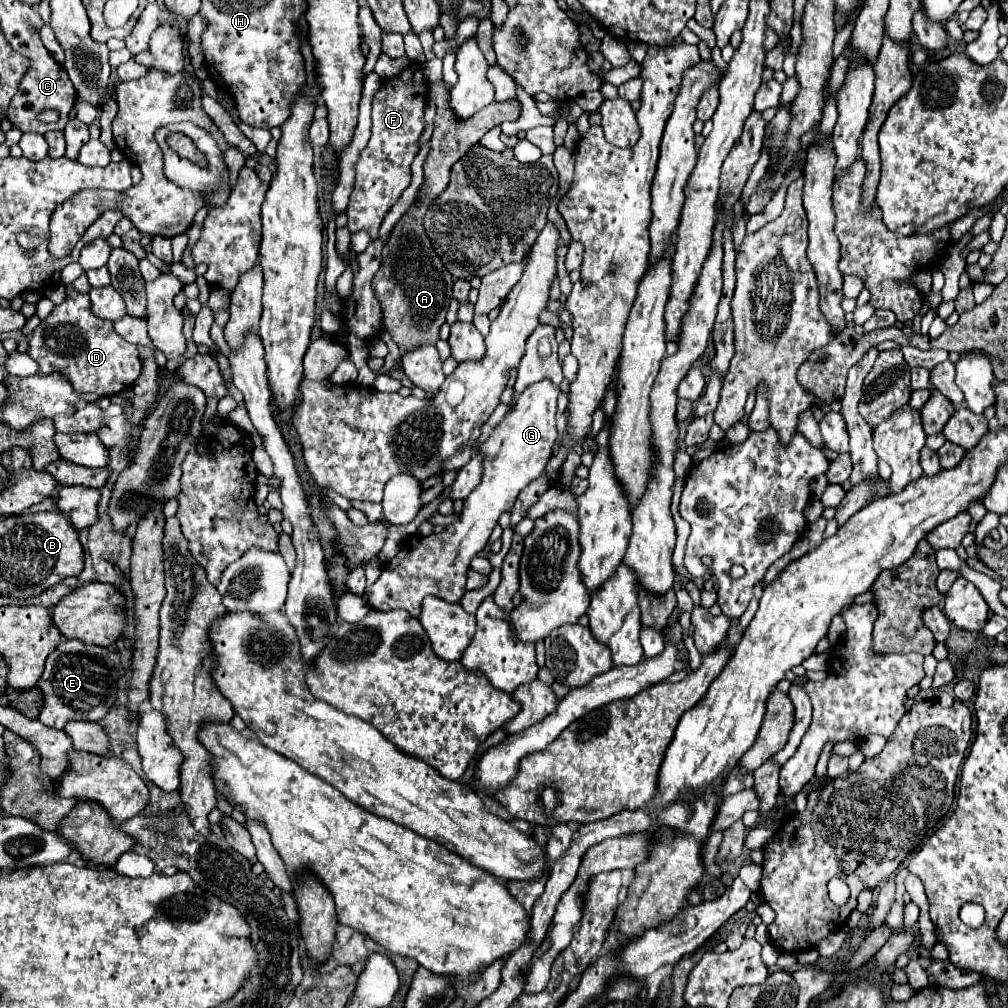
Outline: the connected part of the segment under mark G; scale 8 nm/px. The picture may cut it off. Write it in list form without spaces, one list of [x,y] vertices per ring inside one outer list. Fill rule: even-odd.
[[[544,380],[530,384],[518,396],[516,406],[502,418],[486,442],[478,448],[478,452],[484,456],[482,478],[464,500],[460,518],[448,524],[440,534],[406,538],[398,554],[390,562],[382,564],[380,578],[368,586],[366,602],[370,608],[384,612],[402,608],[418,618],[424,596],[436,596],[446,602],[458,602],[462,598],[466,592],[466,572],[470,560],[486,546],[500,514],[512,510],[518,492],[544,472],[544,466],[552,456],[554,444],[558,440],[554,420],[558,394],[560,388],[550,380]]]

